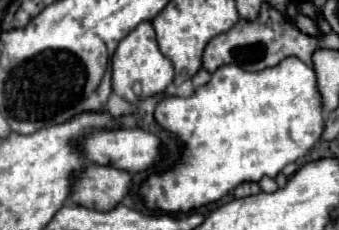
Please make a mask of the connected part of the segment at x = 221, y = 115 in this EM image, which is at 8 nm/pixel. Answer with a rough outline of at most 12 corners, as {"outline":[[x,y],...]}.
{"outline":[[295,58],[223,66],[155,118],[183,158],[145,180],[191,212],[275,178],[323,134],[317,74]]}

